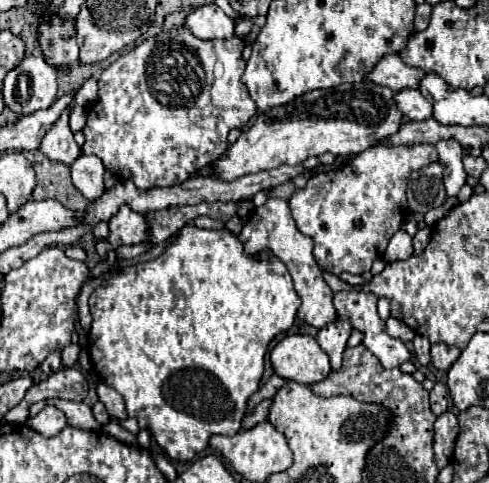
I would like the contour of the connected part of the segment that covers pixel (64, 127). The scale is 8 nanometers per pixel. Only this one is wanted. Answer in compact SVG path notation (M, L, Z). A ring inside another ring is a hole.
M69 105L63 111L63 117L59 117L59 121L55 121L55 125L45 133L39 151L49 157L51 161L59 161L65 165L71 165L79 155L81 149L73 139L73 133L69 129L69 115L73 111L73 105Z

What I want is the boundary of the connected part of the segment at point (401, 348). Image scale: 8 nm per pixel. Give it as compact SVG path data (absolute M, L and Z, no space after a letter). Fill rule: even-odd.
M355 289L333 293L333 305L335 305L337 317L341 321L349 321L353 325L353 329L363 333L363 345L381 361L381 365L385 369L399 367L403 361L407 361L411 357L411 353L407 351L407 347L405 347L405 343L401 339L389 337L385 321L377 313L377 297L373 293L363 293L363 291L355 291Z

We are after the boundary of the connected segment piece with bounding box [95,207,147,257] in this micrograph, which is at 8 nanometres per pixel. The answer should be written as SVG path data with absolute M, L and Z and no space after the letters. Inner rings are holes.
M121 207L117 215L109 219L109 235L105 239L95 239L95 251L99 257L107 257L109 251L115 251L119 245L137 245L145 241L145 215Z

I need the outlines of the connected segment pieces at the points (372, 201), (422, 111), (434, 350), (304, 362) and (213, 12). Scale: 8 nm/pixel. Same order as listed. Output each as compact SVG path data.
M375 145L375 147L359 153L345 165L341 165L337 171L313 175L303 189L295 189L295 193L289 199L291 215L297 223L297 229L315 241L313 255L315 255L319 267L337 277L343 271L355 273L355 275L371 271L373 261L383 257L389 239L393 237L393 233L397 233L401 229L401 225L407 217L405 215L407 213L405 191L407 191L409 175L415 169L421 169L435 161L437 161L437 149L433 145L393 145L393 147L391 145Z
M403 89L395 93L395 101L399 111L403 111L403 115L411 121L425 121L433 117L431 103L419 93L419 89Z
M435 343L431 345L431 361L455 361L459 357L459 349L445 345L445 343Z
M289 335L271 351L271 363L277 375L303 385L327 379L329 355L311 335Z
M205 5L187 15L185 25L199 39L231 39L235 23L217 7Z

